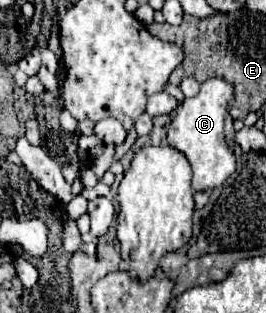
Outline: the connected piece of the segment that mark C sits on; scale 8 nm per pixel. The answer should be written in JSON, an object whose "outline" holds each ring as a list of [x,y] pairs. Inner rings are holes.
{"outline":[[[211,77],[201,85],[201,91],[179,103],[175,117],[167,129],[167,141],[191,163],[193,169],[193,189],[209,191],[227,181],[235,173],[235,155],[233,155],[233,119],[229,117],[229,105],[233,103],[233,87],[221,77]]]}

